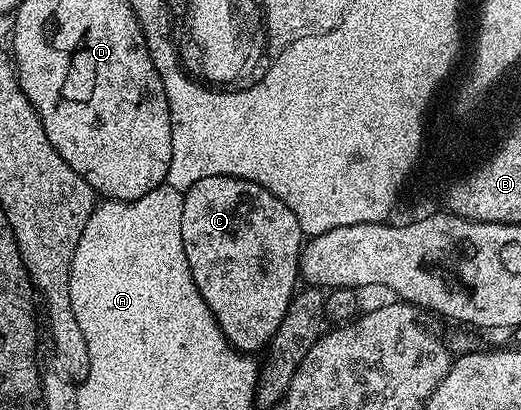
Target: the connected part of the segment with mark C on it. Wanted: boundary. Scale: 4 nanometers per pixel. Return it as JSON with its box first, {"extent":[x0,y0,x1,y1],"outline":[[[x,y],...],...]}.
{"extent":[182,177,305,355],"outline":[[[207,177],[198,179],[198,183],[194,183],[184,193],[182,243],[186,247],[186,259],[190,263],[194,283],[198,287],[202,299],[206,299],[206,307],[210,307],[218,327],[224,333],[224,338],[233,349],[249,355],[255,354],[257,351],[263,350],[267,346],[268,340],[274,335],[274,331],[278,331],[278,323],[282,323],[282,315],[286,315],[286,307],[292,302],[292,294],[298,289],[296,281],[298,282],[300,277],[300,250],[305,240],[304,232],[298,227],[298,219],[294,219],[294,211],[290,211],[290,207],[286,207],[286,203],[282,203],[282,199],[278,199],[270,191],[266,191],[266,187],[253,181],[247,181],[241,177]]]}

